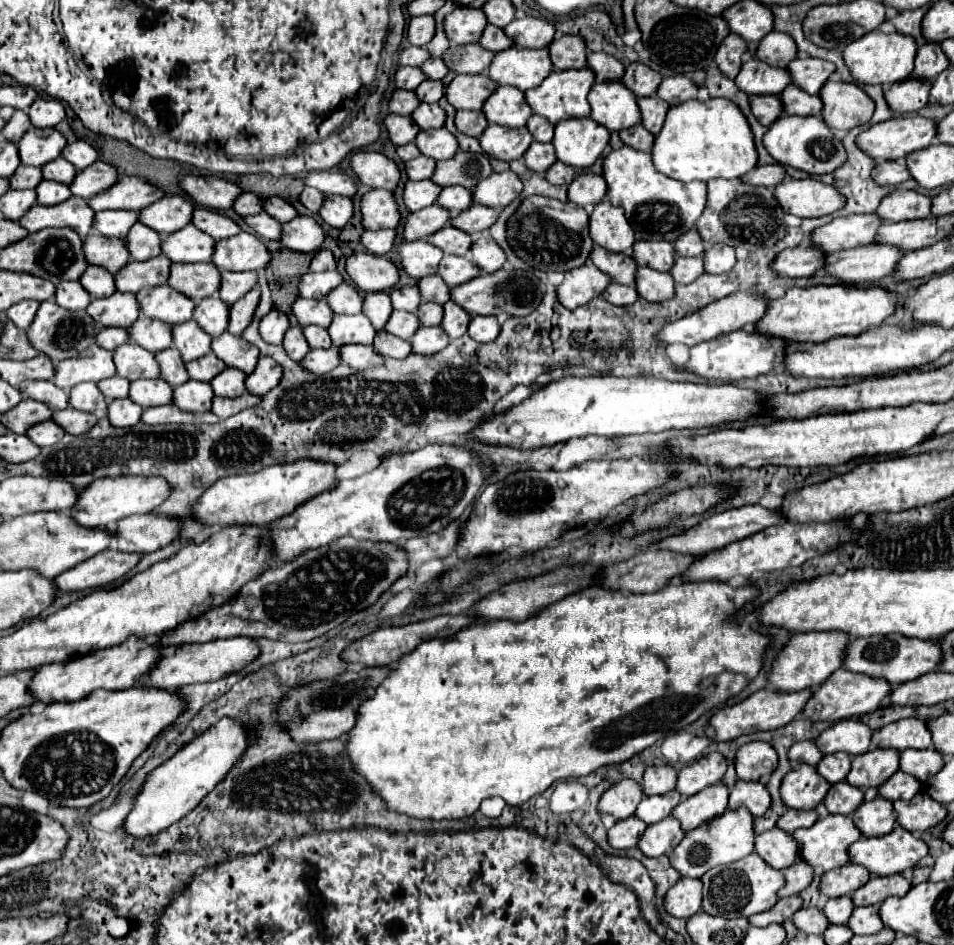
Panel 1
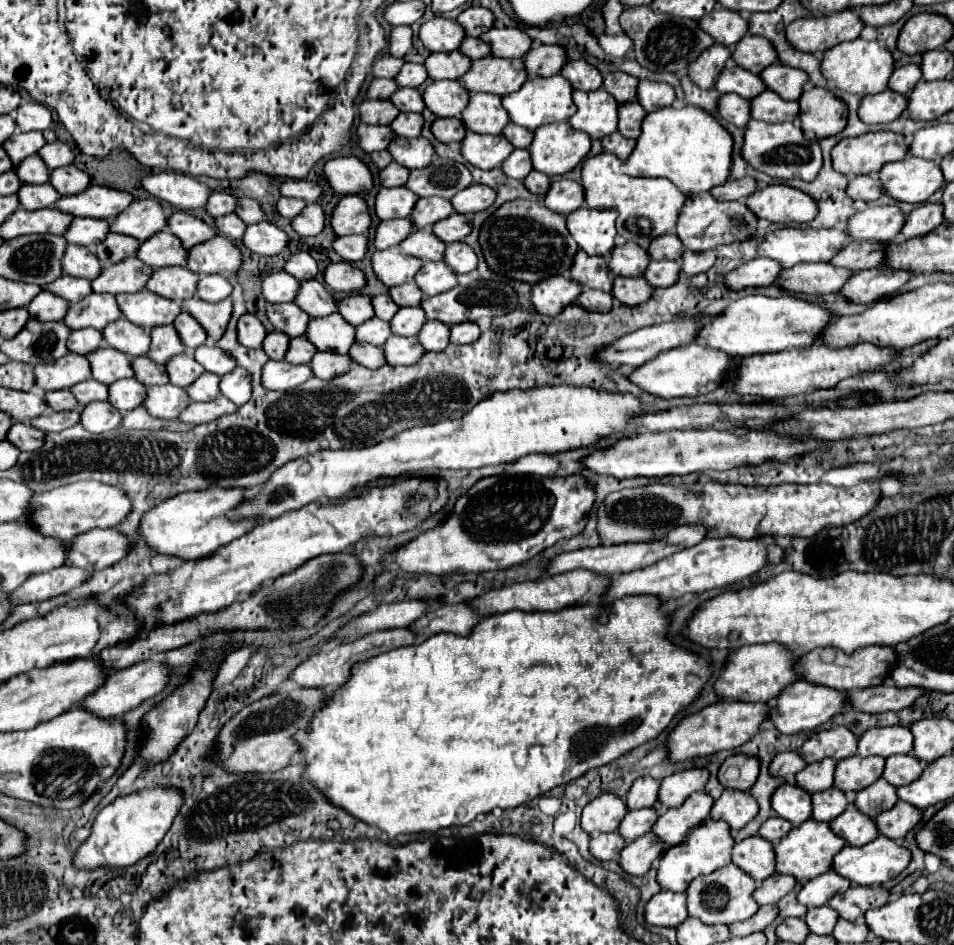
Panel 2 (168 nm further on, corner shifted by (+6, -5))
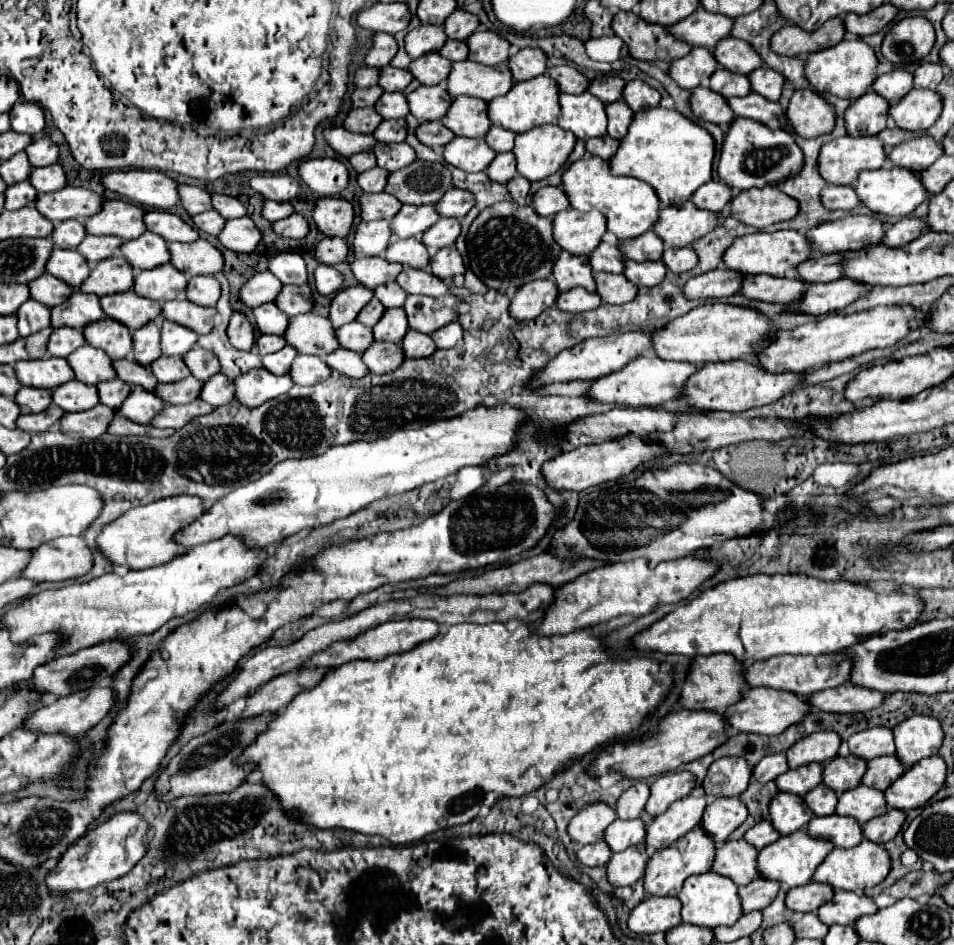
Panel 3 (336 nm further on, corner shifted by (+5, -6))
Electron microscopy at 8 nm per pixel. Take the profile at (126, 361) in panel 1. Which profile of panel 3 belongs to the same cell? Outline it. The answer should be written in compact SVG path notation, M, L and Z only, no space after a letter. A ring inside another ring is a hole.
M83 345L73 355L69 355L69 363L75 371L75 377L89 385L97 385L101 381L117 377L117 371L113 369L113 359L105 355L105 351L99 351L91 345Z

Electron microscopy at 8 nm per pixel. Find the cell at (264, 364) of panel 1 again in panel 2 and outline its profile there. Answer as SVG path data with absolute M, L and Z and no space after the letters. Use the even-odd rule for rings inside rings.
M234 368L232 372L224 374L220 378L220 394L226 396L236 406L242 406L244 402L248 402L250 394L252 394L250 374L244 368Z

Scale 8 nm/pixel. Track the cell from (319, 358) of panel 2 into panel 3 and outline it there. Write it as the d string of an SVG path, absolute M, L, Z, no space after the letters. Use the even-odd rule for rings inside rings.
M299 355L289 371L297 385L317 385L331 377L331 367L317 355Z

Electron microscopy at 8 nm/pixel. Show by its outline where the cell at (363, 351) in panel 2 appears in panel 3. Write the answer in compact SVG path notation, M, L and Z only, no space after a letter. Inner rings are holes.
M337 349L333 351L333 355L325 357L325 363L329 363L329 367L333 367L339 373L345 373L353 379L361 379L365 375L369 375L369 367L363 361L363 355L351 349Z

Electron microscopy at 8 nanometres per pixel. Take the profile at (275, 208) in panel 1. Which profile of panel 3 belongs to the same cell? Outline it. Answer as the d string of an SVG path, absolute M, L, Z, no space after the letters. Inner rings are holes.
M213 193L213 209L217 209L225 219L237 219L237 217L247 215L245 205L237 197L231 197L231 195Z

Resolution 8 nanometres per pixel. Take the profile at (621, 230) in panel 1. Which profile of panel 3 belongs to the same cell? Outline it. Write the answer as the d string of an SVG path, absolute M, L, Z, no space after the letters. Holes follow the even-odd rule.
M565 209L557 213L553 221L553 237L573 255L591 255L605 231L607 219L599 211L581 213L577 209Z

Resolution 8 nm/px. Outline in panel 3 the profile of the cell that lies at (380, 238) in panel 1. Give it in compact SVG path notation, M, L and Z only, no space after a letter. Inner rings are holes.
M325 237L317 243L317 259L325 265L339 265L349 255L349 245L343 237Z

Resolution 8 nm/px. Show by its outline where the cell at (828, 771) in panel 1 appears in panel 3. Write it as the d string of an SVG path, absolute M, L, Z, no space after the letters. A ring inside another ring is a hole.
M809 763L797 769L789 769L781 777L775 779L779 791L789 791L795 795L805 797L811 789L823 783L823 765L821 763Z

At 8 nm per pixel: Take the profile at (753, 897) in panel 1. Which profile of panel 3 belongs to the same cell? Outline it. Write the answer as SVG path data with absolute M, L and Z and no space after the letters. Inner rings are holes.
M707 871L707 873L701 873L701 875L691 875L681 893L679 893L679 899L683 903L683 909L681 909L681 917L683 917L683 923L690 923L698 926L715 928L721 925L731 926L737 923L737 919L743 915L743 909L741 909L741 899L739 899L739 887L715 873L715 871Z

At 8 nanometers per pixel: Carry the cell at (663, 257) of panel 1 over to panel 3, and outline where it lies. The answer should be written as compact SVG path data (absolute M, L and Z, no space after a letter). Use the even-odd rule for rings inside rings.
M601 243L597 247L597 251L593 251L593 255L589 257L589 263L595 273L599 273L599 271L623 273L625 271L625 257L617 245L613 247L613 245Z

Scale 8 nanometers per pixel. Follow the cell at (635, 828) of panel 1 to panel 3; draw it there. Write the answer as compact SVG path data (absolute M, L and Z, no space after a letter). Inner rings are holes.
M597 841L591 845L583 845L577 849L577 857L581 863L595 867L595 865L607 865L611 859L613 851L609 849L609 845L605 841Z

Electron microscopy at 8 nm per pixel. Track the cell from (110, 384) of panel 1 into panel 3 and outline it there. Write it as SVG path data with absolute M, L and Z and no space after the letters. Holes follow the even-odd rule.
M73 379L53 391L53 403L65 409L67 413L79 413L95 407L99 403L99 393L95 385L87 385Z

